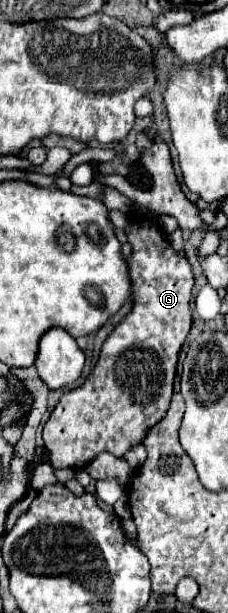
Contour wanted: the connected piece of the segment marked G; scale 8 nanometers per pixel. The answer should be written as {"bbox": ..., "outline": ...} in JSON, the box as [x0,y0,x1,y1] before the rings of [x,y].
{"bbox":[43,211,195,469],"outline":[[[135,211],[129,213],[129,219],[131,223],[125,227],[125,233],[133,249],[131,257],[127,259],[133,307],[105,339],[99,361],[93,367],[91,375],[83,381],[81,387],[67,391],[61,397],[61,401],[57,403],[49,421],[43,427],[45,449],[55,469],[63,469],[63,467],[81,469],[89,461],[93,461],[99,453],[105,453],[105,451],[115,457],[123,457],[129,451],[129,447],[143,441],[149,425],[155,425],[155,421],[163,417],[171,401],[173,379],[177,371],[177,357],[191,329],[189,301],[191,301],[191,289],[195,283],[193,269],[187,259],[179,257],[179,253],[173,251],[167,233],[161,229],[157,221],[143,217]]]}

